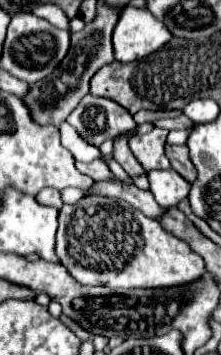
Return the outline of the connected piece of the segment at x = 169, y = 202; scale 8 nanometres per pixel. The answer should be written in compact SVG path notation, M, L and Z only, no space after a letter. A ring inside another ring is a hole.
M150 170L148 172L150 192L162 208L176 206L182 198L188 196L190 184L176 170Z

